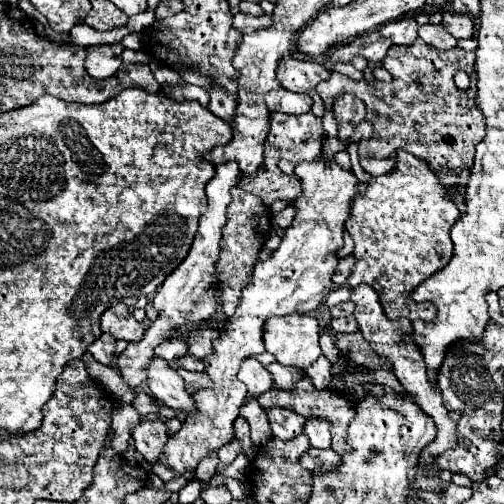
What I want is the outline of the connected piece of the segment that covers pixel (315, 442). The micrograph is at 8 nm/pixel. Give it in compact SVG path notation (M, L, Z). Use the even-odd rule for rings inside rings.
M306 420L304 432L314 448L330 448L330 424L326 420Z

